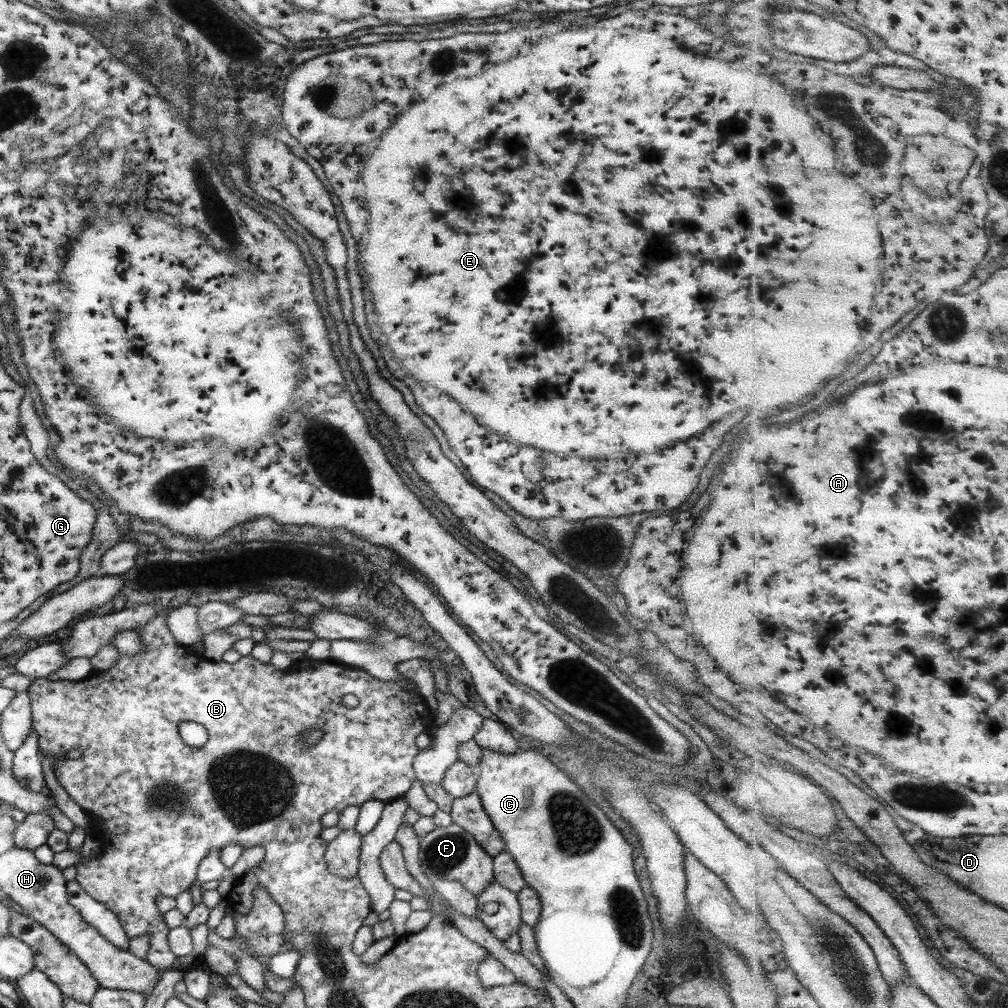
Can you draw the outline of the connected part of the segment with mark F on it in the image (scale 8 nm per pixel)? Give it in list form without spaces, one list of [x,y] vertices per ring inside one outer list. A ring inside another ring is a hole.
[[[456,824],[445,828],[434,828],[420,839],[418,859],[420,871],[429,880],[454,880],[477,897],[487,884],[494,882],[492,873],[492,857],[475,842],[475,839]]]

